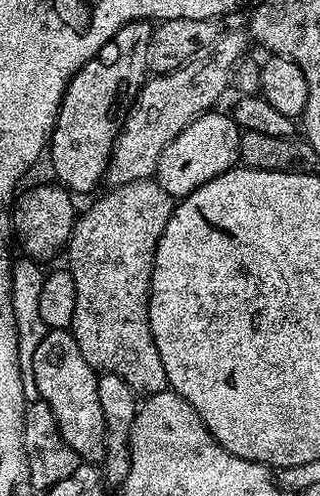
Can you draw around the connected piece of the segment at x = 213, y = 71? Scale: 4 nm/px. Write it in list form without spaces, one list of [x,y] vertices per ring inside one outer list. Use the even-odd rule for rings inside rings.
[[[246,32],[231,33],[226,37],[227,34],[214,46],[210,54],[212,57],[208,61],[196,60],[174,69],[172,73],[152,76],[144,84],[143,90],[135,96],[135,102],[127,112],[127,119],[115,140],[107,164],[105,181],[108,186],[154,178],[161,151],[165,151],[165,147],[169,147],[169,143],[177,139],[177,135],[181,135],[181,131],[185,131],[189,123],[197,120],[202,113],[214,110],[218,106],[215,104],[218,103],[219,96],[232,84],[233,67],[244,60],[246,53],[243,52],[246,51],[247,45],[249,46]]]

